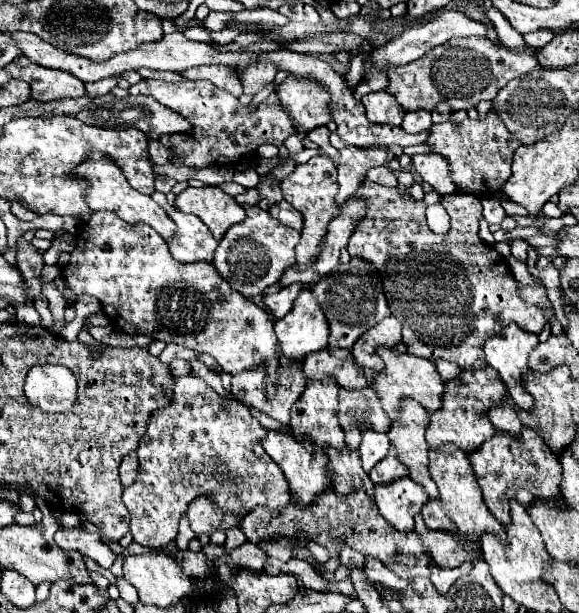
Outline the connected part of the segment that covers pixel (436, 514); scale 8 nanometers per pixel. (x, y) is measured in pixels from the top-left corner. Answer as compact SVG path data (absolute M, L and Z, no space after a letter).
M444 449L430 451L430 475L432 475L434 483L438 485L438 491L440 491L440 499L432 499L422 507L424 523L430 529L454 533L460 537L476 537L476 539L472 539L476 545L480 545L480 537L484 533L498 535L502 539L502 543L508 543L504 525L500 525L492 517L492 513L488 511L488 507L482 499L482 491L478 487L478 481L476 481L468 453L458 453L458 451L450 453Z

